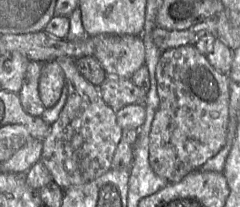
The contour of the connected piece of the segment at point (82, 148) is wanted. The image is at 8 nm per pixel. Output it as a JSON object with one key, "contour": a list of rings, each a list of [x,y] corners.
{"contour":[[[55,59],[63,71],[68,95],[58,119],[51,125],[43,140],[40,158],[52,180],[64,191],[90,182],[111,169],[123,131],[116,121],[116,112],[103,101],[98,87],[89,83],[79,73],[75,59]]]}

